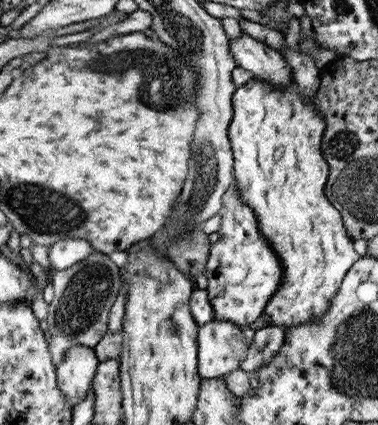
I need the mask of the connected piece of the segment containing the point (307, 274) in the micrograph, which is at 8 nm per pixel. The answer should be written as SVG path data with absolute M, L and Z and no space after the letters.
M251 79L234 93L232 105L228 137L234 158L235 188L243 202L255 211L260 232L271 243L283 267L283 282L280 282L279 289L272 295L263 313L249 326L259 330L266 326L283 325L288 330L309 321L320 321L331 307L332 299L348 271L361 258L353 248L342 213L327 198L330 164L324 159L322 150L323 133L327 129L325 119L315 110L315 100L300 96L300 89L294 84L290 90L284 90Z

